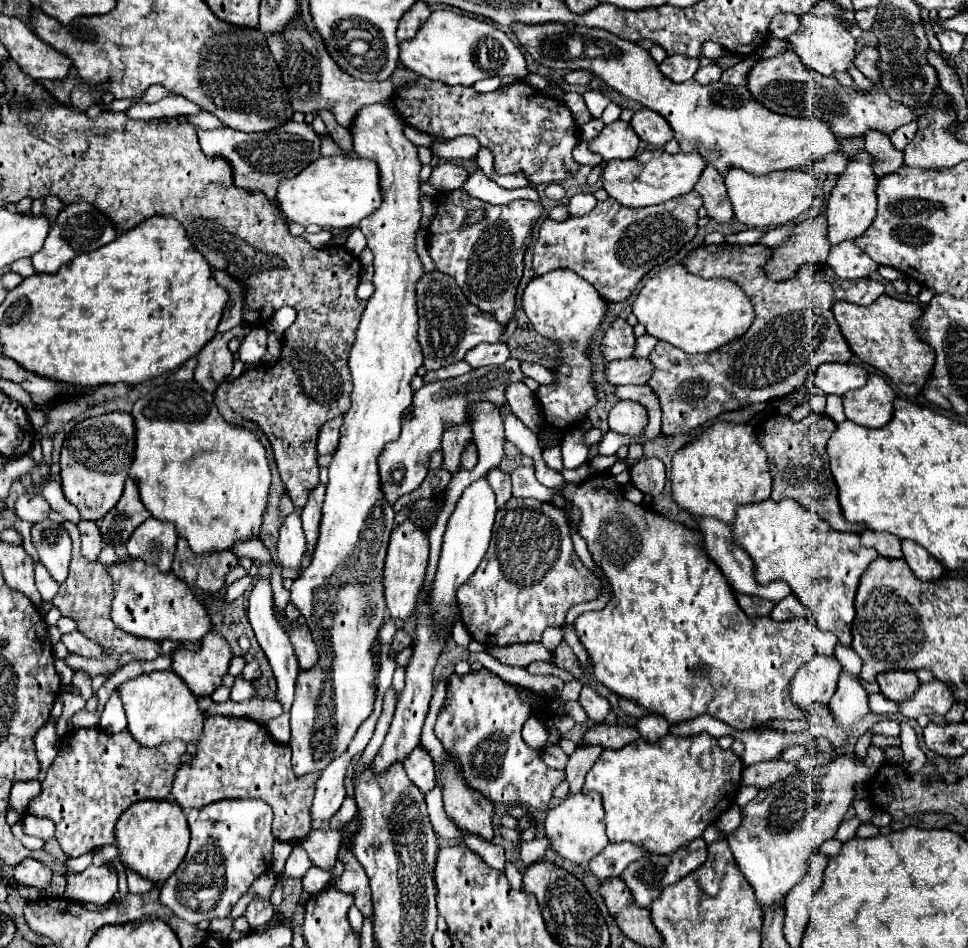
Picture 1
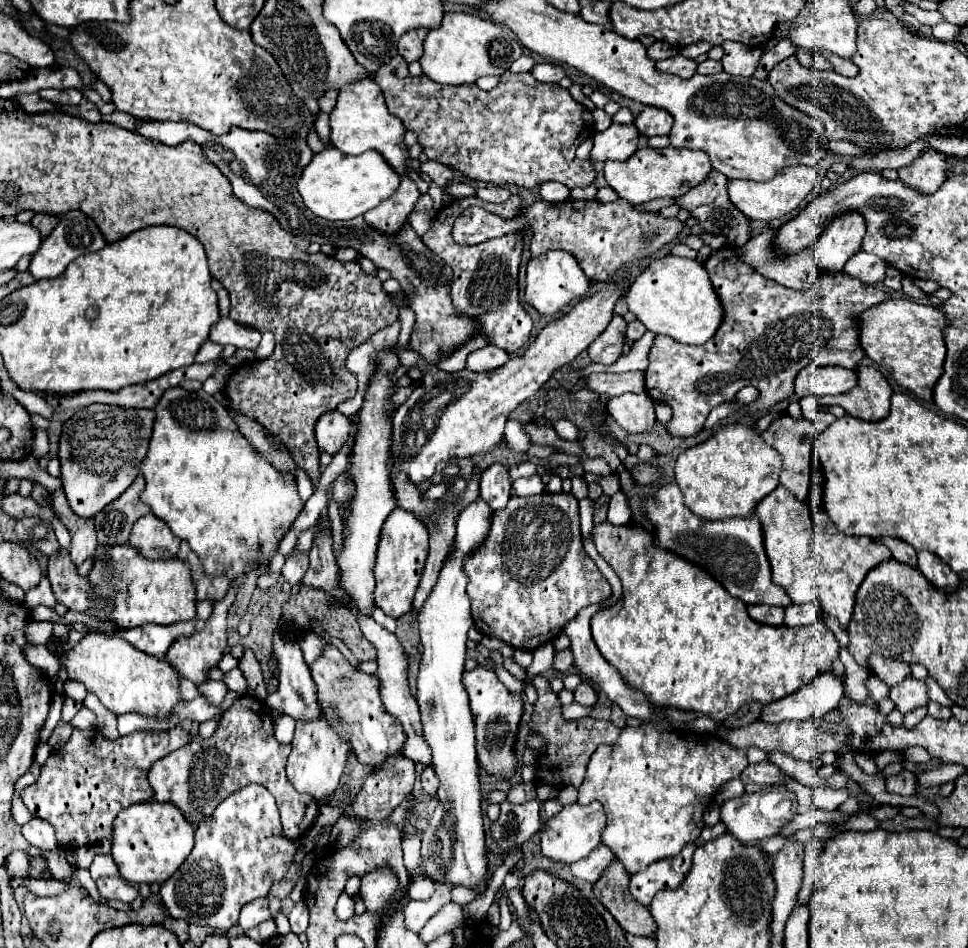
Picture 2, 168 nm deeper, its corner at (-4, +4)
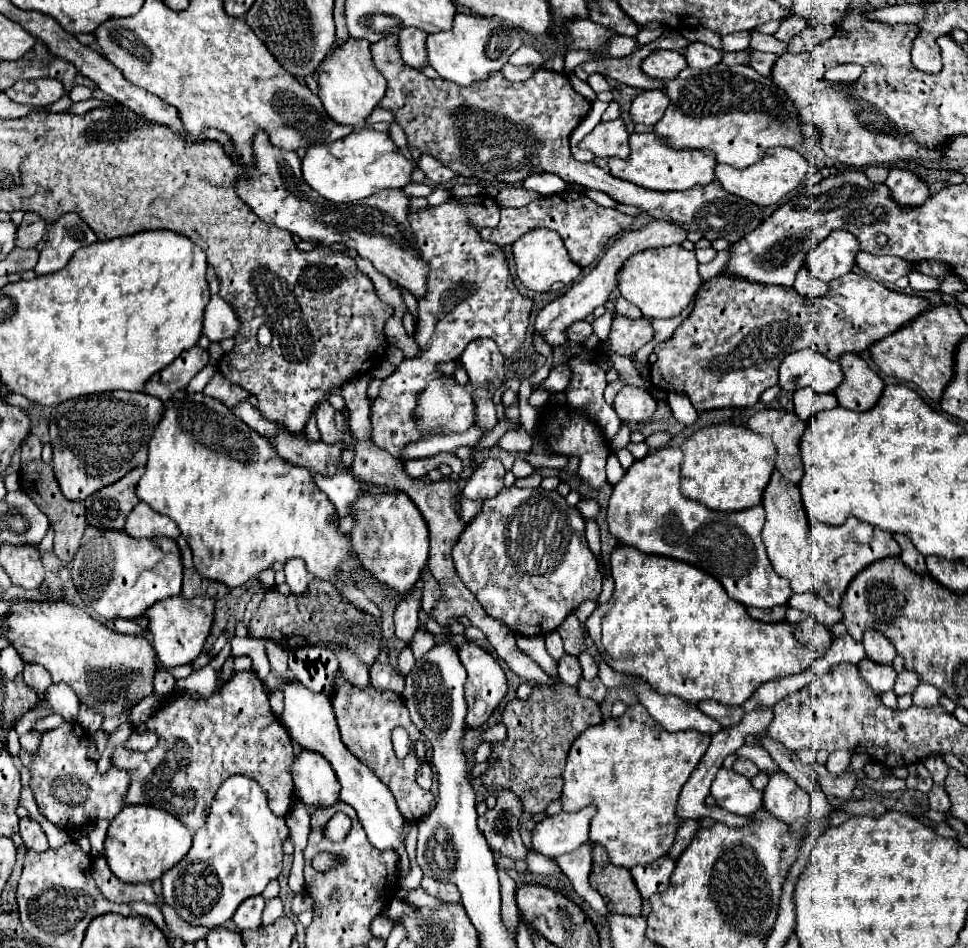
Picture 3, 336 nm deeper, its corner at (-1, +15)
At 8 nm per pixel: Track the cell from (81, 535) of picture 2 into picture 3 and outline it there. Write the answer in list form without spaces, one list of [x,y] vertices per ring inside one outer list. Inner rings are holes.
[[[33,461],[27,465],[25,471],[21,471],[21,491],[27,493],[37,505],[39,509],[43,509],[43,513],[49,517],[51,521],[51,527],[55,531],[55,555],[63,561],[63,565],[67,565],[79,545],[81,545],[81,537],[83,537],[83,531],[87,527],[87,519],[85,519],[85,503],[83,501],[69,501],[63,497],[61,489],[59,489],[59,483],[55,479],[55,473],[53,473],[53,467],[49,463],[43,463],[43,461]]]

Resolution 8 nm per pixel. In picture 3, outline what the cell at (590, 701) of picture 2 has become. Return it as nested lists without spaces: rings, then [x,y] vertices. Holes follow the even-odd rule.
[[[563,655],[563,659],[559,661],[559,677],[565,685],[577,687],[581,681],[581,665],[577,661],[577,657],[571,655]]]

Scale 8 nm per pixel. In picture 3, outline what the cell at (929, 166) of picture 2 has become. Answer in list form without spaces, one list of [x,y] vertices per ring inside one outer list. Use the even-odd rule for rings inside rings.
[[[891,169],[885,183],[901,205],[921,205],[929,197],[927,181],[909,169]]]

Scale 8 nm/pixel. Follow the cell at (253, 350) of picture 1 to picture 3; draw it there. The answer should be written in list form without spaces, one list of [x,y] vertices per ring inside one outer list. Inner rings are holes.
[[[213,295],[205,309],[203,335],[207,335],[209,341],[221,341],[233,337],[237,331],[239,331],[239,315],[225,299]]]

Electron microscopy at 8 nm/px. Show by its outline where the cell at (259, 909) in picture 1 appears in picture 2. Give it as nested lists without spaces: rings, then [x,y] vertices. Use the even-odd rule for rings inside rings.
[[[260,898],[260,900],[252,900],[250,904],[246,904],[246,908],[242,908],[240,912],[240,920],[238,926],[246,932],[254,926],[258,926],[260,922],[270,918],[270,910],[268,910],[268,898]]]

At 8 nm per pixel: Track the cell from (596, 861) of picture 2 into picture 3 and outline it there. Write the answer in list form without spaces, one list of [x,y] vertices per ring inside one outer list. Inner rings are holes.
[[[585,841],[581,847],[577,847],[571,853],[565,853],[561,857],[557,857],[557,865],[561,867],[561,871],[569,877],[571,885],[575,887],[575,891],[603,917],[609,917],[611,911],[605,903],[605,899],[591,889],[589,885],[589,873],[591,873],[591,863],[593,863],[593,843]]]

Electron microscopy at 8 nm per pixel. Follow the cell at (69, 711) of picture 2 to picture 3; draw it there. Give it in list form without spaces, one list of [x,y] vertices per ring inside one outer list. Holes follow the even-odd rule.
[[[53,683],[43,697],[47,695],[53,713],[59,713],[65,717],[65,721],[75,721],[77,711],[79,711],[79,697],[75,695],[73,689],[67,687],[67,683]]]

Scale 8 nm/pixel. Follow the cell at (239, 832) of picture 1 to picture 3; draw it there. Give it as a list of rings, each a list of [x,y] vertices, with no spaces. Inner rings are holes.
[[[233,775],[223,781],[211,807],[207,821],[201,829],[195,831],[193,845],[189,853],[169,871],[163,873],[163,897],[177,915],[193,925],[205,925],[209,929],[225,925],[237,907],[253,895],[263,893],[269,881],[277,879],[283,865],[283,843],[289,839],[289,827],[283,817],[275,817],[269,809],[269,797],[265,789],[257,785],[255,779],[245,775]]]

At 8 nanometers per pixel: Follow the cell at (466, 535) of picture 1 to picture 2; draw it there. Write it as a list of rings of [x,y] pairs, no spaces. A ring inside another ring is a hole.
[[[484,500],[472,502],[458,518],[456,522],[456,546],[446,560],[446,564],[440,570],[438,582],[426,600],[424,608],[418,614],[420,622],[420,638],[424,646],[424,654],[420,660],[420,670],[416,678],[416,700],[422,716],[422,736],[426,744],[432,750],[432,768],[440,780],[438,786],[438,806],[430,818],[428,828],[422,832],[422,848],[420,856],[422,862],[418,864],[424,878],[430,878],[434,882],[450,882],[450,886],[466,886],[476,890],[478,894],[484,894],[488,886],[488,850],[486,850],[486,834],[482,826],[482,792],[480,792],[480,768],[474,748],[474,718],[468,704],[468,692],[462,682],[464,674],[464,660],[466,660],[466,632],[472,628],[472,616],[470,616],[470,600],[466,596],[466,584],[468,578],[462,572],[462,562],[468,554],[472,554],[486,538],[490,530],[490,518],[492,510]]]

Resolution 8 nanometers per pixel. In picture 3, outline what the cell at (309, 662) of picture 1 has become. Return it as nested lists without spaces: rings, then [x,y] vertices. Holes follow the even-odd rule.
[[[339,669],[335,673],[333,693],[329,699],[331,699],[331,707],[333,707],[333,713],[335,713],[345,747],[391,789],[403,817],[409,821],[419,821],[431,809],[433,795],[431,795],[431,791],[419,789],[419,785],[415,781],[415,773],[419,769],[415,749],[411,749],[407,753],[407,757],[399,759],[393,751],[393,745],[391,745],[391,731],[395,727],[403,727],[409,733],[409,739],[415,739],[415,741],[421,739],[419,729],[409,719],[409,711],[403,705],[403,699],[391,691],[379,693],[371,685],[367,685],[365,689],[359,689],[355,685],[351,685],[347,679],[341,679]]]

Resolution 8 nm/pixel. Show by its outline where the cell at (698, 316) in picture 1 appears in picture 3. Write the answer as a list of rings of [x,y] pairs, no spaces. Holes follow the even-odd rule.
[[[671,245],[663,249],[649,249],[631,257],[631,261],[623,267],[619,277],[621,295],[637,305],[645,319],[671,319],[681,315],[695,301],[701,277],[697,271],[699,263],[695,259],[695,251],[687,251],[681,245]]]

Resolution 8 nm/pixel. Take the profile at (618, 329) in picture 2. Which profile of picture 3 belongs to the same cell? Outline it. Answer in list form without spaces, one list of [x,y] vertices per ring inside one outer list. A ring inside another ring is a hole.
[[[579,321],[579,323],[571,325],[571,329],[569,329],[569,339],[579,345],[585,343],[591,335],[593,335],[593,325],[589,321]]]

